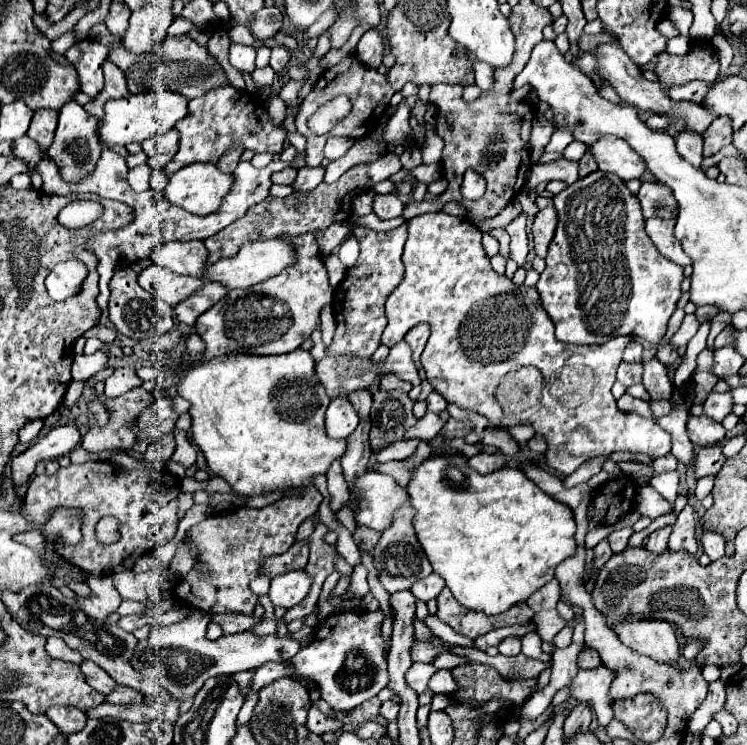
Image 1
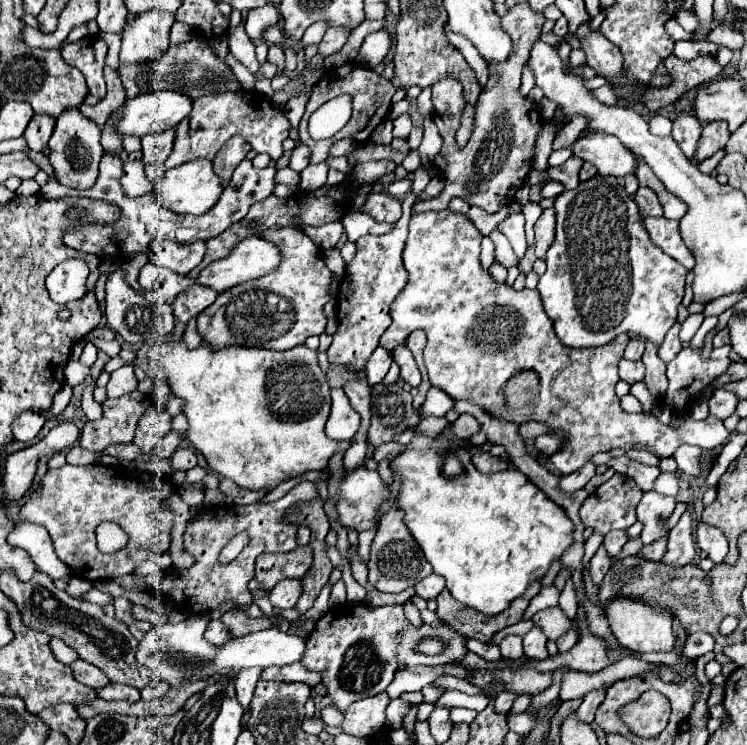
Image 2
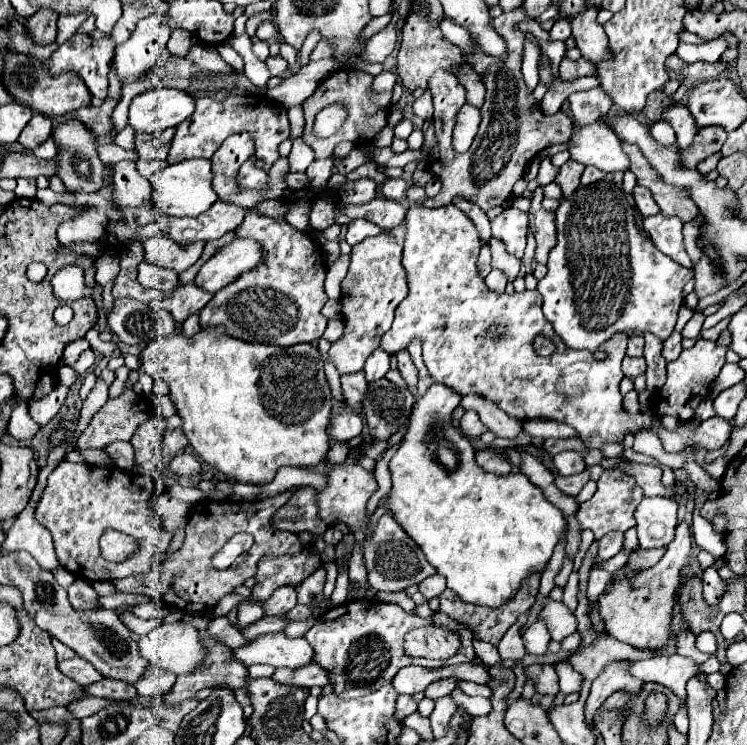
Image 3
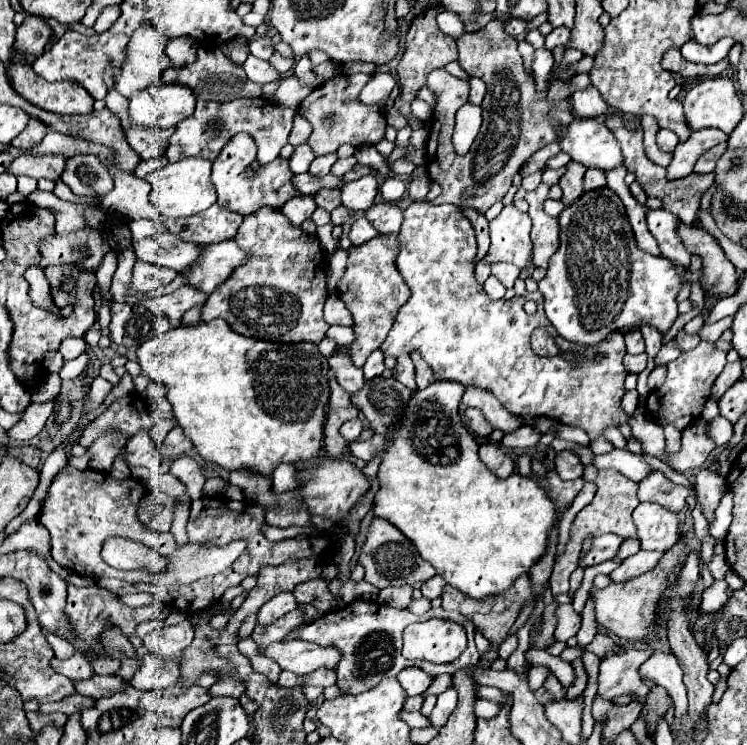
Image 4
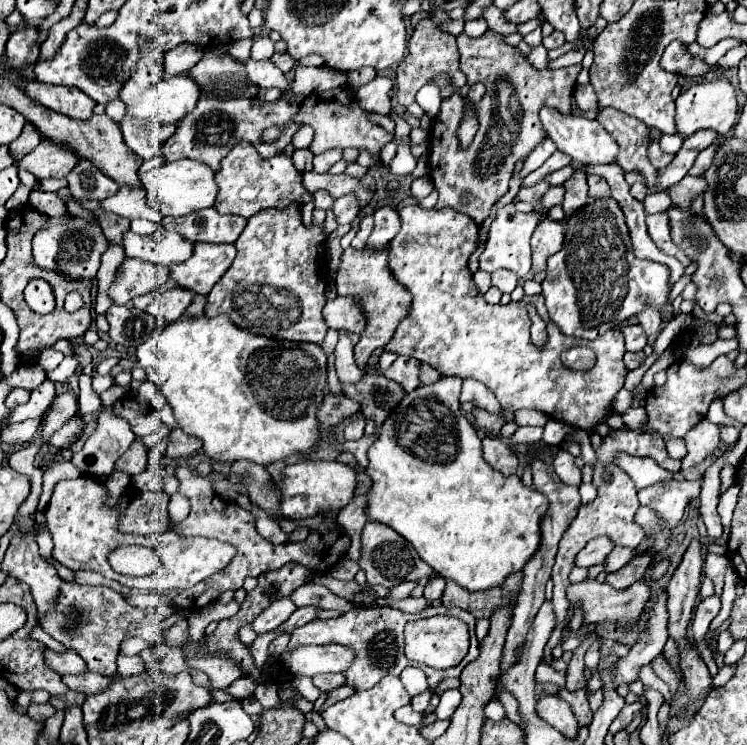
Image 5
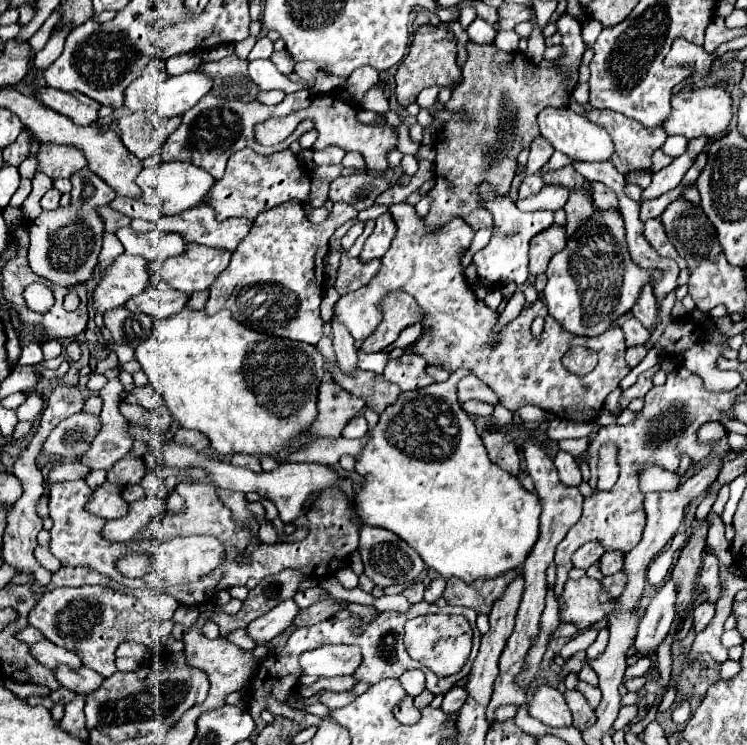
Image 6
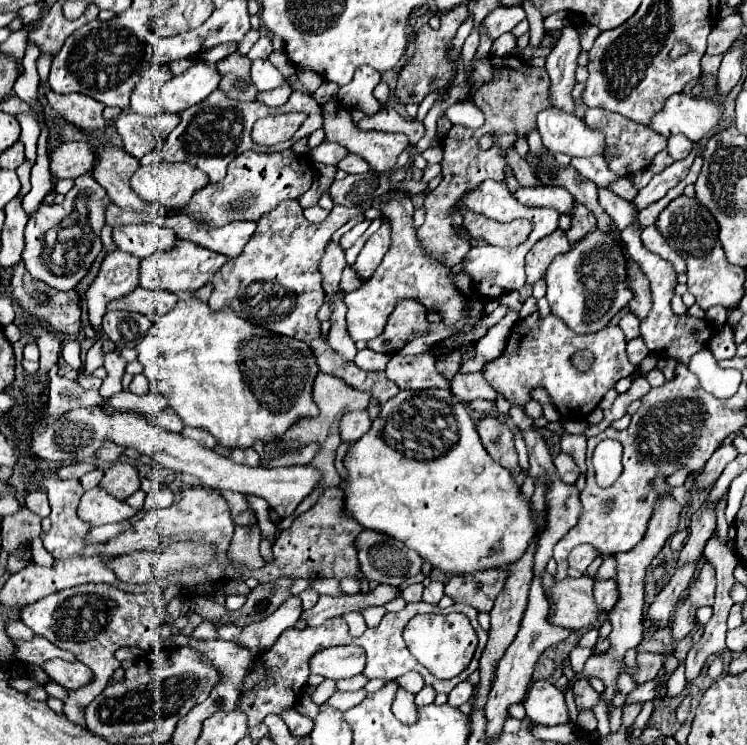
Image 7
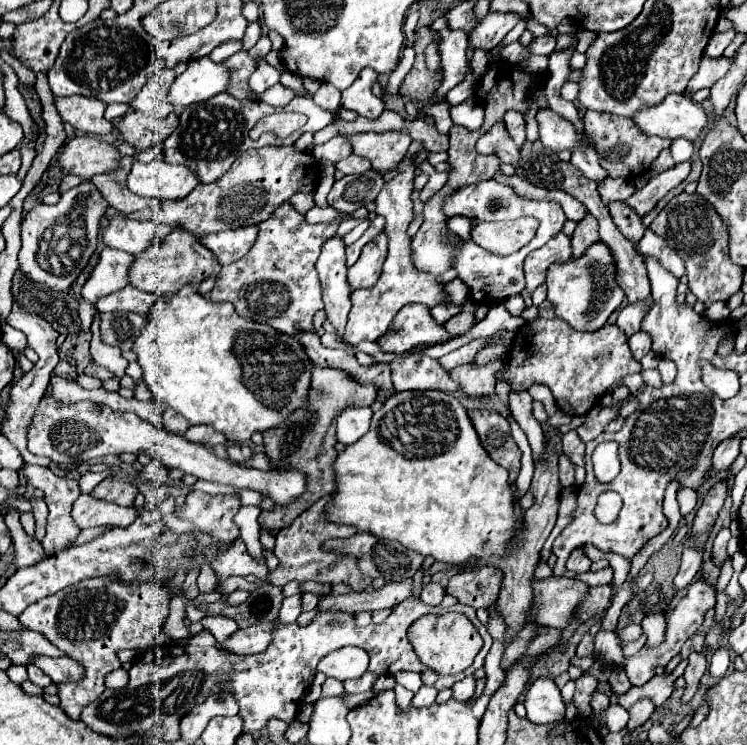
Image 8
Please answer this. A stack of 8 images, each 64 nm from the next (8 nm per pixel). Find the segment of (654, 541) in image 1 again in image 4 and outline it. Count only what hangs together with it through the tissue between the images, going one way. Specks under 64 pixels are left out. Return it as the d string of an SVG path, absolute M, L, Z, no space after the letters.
M640 550L638 554L626 558L612 574L610 574L610 580L612 582L628 582L636 576L642 576L644 572L652 570L654 564L662 558L662 552L646 552L646 550Z

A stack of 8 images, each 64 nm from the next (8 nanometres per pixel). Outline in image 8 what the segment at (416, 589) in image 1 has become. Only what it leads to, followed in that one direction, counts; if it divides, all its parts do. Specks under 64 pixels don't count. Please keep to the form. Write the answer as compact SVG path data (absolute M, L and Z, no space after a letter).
M434 582L426 584L420 592L420 602L430 604L430 606L438 606L442 602L442 598L444 598L444 590L440 584L434 584Z

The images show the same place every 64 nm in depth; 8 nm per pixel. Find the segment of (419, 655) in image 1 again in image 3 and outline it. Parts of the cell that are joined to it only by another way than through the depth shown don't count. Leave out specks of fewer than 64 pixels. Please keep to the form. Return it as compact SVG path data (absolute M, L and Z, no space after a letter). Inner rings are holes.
M366 598L350 600L342 606L336 606L332 610L324 612L322 616L316 618L314 626L304 634L304 638L316 648L318 664L328 670L330 684L334 686L334 694L342 700L350 700L350 698L358 698L358 696L376 692L380 686L390 684L400 668L410 666L410 664L434 670L434 668L442 668L442 666L472 662L476 658L474 648L472 648L472 640L474 640L472 630L468 630L468 626L464 626L456 620L450 620L450 616L444 616L442 612L434 612L428 620L424 620L416 614L404 612L400 606L374 602L374 600L366 600ZM430 622L436 622L436 624L448 626L450 630L454 628L456 632L460 632L462 646L456 656L452 656L448 660L424 660L424 658L410 658L404 654L402 644L404 644L406 632L410 632L418 626L426 626Z

